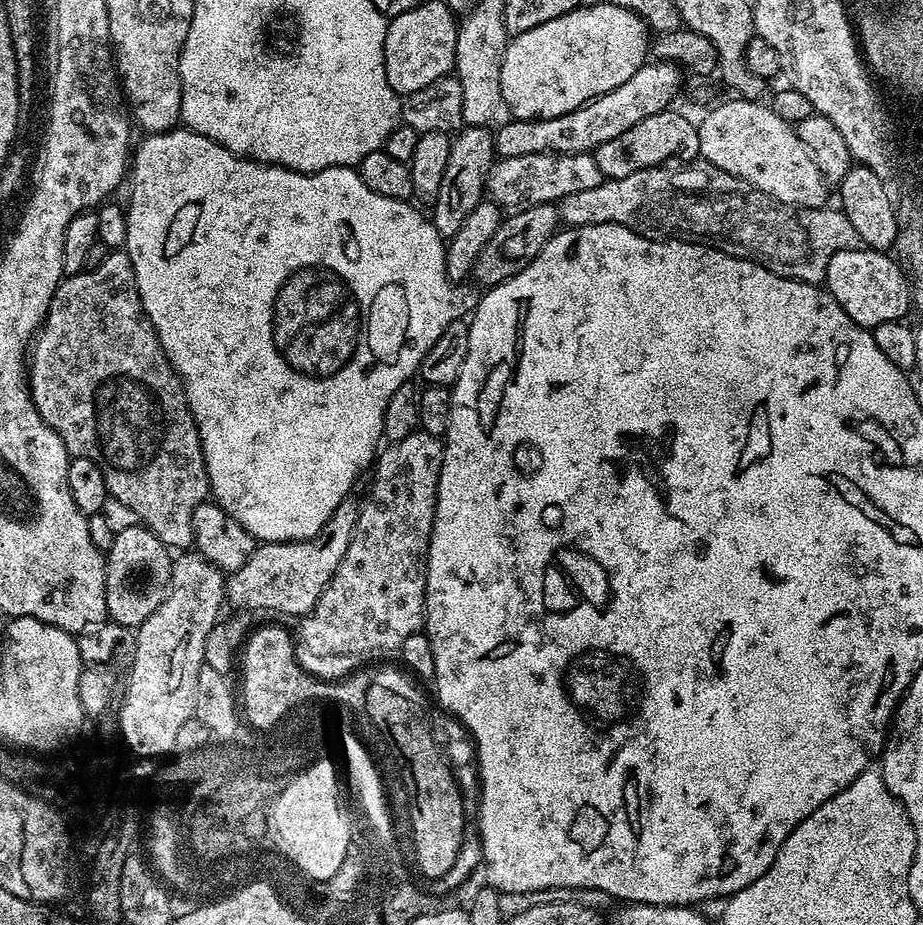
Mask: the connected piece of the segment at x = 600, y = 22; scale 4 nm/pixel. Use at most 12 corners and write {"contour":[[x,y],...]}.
{"contour":[[604,2],[511,37],[500,99],[554,118],[645,63],[641,17]]}

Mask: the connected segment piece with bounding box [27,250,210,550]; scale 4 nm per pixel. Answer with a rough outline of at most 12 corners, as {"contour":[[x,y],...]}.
{"contour":[[127,251],[61,280],[28,391],[169,549],[210,496]]}

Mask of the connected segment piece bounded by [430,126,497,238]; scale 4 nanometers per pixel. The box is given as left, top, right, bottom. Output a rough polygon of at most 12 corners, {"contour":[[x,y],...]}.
{"contour":[[484,126],[455,133],[432,225],[458,234],[497,159]]}

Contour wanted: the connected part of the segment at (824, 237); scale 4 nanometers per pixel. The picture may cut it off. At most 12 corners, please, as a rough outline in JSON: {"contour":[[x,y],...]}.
{"contour":[[710,163],[566,194],[573,229],[690,230],[778,278],[827,281],[860,244],[839,207],[782,202]]}

